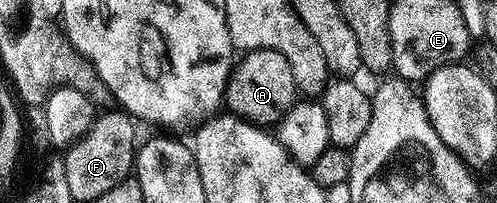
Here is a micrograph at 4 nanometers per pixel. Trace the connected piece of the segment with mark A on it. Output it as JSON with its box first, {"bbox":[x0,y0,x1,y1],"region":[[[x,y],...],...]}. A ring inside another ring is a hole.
{"bbox":[225,49,300,127],"region":[[[251,49],[243,57],[246,58],[239,65],[237,62],[230,74],[230,81],[226,84],[225,104],[237,116],[245,117],[259,127],[277,126],[300,97],[292,67],[288,59],[280,55],[280,51],[271,49]]]}

